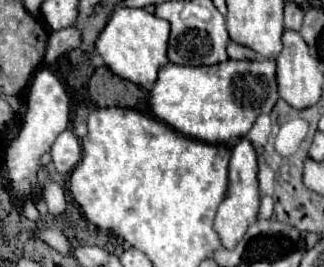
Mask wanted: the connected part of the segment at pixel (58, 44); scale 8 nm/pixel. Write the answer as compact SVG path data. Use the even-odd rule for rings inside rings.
M76 25L66 27L66 29L62 29L62 31L56 31L56 33L50 37L50 41L48 41L44 61L46 61L46 63L54 63L54 61L58 59L58 55L68 53L68 51L74 49L74 47L80 47L80 43L82 43L82 35L80 35L80 31L76 29Z

